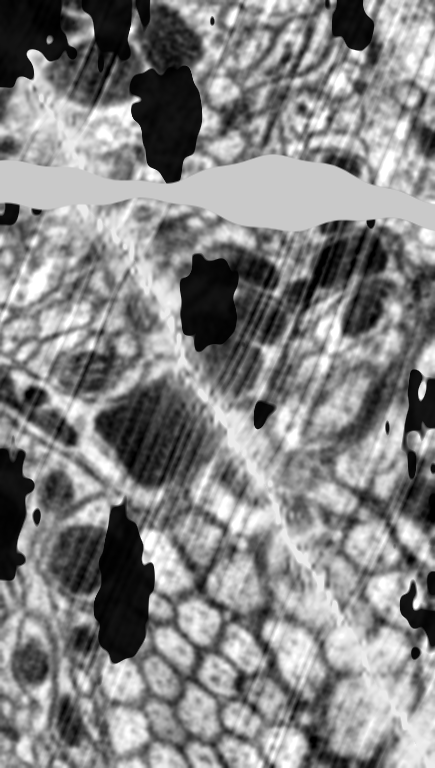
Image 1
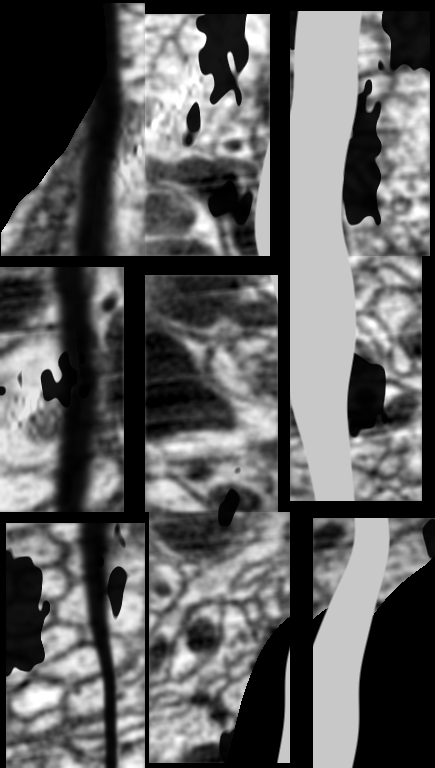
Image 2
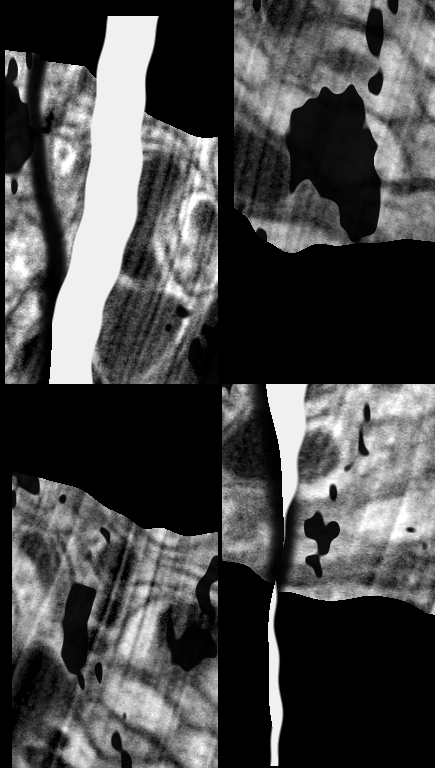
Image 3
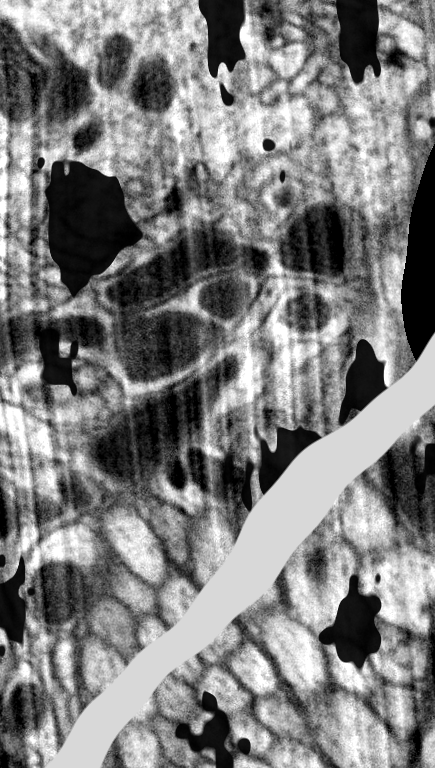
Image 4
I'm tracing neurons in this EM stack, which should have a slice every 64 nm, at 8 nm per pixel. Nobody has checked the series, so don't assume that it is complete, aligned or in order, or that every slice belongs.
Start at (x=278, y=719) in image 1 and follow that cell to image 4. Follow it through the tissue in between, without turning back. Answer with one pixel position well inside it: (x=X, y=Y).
(x=273, y=711)

